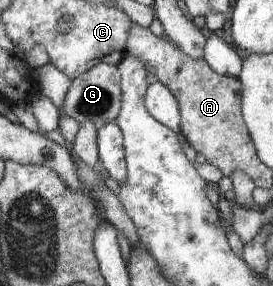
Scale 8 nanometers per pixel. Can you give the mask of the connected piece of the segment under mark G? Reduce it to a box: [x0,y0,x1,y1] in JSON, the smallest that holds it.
[58,63,123,130]

